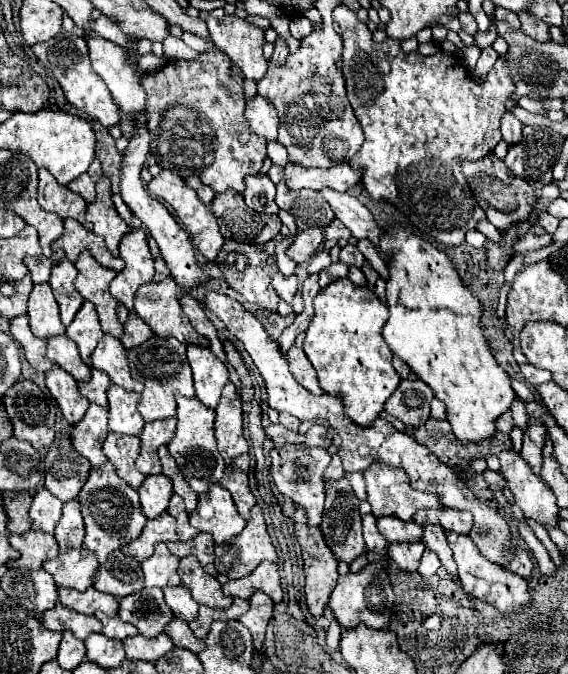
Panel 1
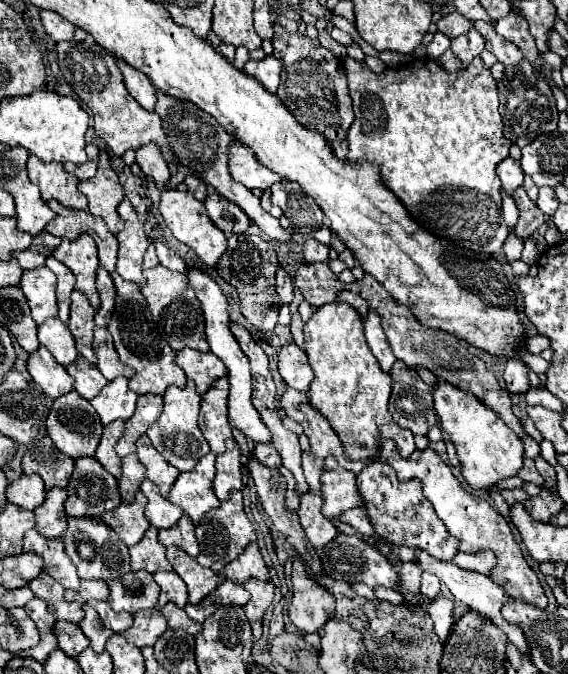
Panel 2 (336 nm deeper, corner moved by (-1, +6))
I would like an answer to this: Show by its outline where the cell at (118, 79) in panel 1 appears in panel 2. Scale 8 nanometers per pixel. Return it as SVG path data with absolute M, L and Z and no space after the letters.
M143 144L137 150L137 164L141 166L141 170L151 176L155 180L155 184L161 188L167 180L169 180L169 166L163 160L163 154L159 148L155 148L155 144Z

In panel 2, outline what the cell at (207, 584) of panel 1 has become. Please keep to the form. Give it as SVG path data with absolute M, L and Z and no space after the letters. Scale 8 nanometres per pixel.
M169 548L167 560L171 562L173 570L183 578L183 582L187 584L191 604L207 598L207 594L211 594L223 582L223 576L215 574L211 568L203 568L195 558L187 556L179 548Z

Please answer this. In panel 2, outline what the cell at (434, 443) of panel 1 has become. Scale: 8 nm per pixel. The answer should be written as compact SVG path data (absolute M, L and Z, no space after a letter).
M527 460L527 464L519 470L519 476L521 476L525 482L533 482L533 484L537 484L537 486L543 484L543 476L537 472L533 460Z

